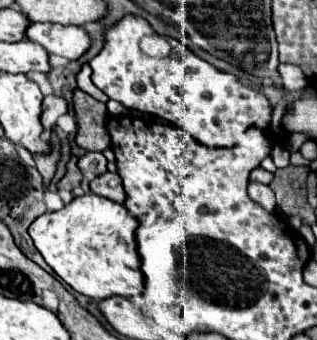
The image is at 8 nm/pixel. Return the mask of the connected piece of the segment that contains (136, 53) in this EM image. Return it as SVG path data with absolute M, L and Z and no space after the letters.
M126 16L106 32L104 50L90 62L90 68L92 82L110 100L144 114L160 116L208 148L232 148L238 136L252 126L264 132L270 130L272 106L262 92L244 86L234 74L210 66L194 52L166 58L146 56L138 42L152 32L150 24L140 16Z

